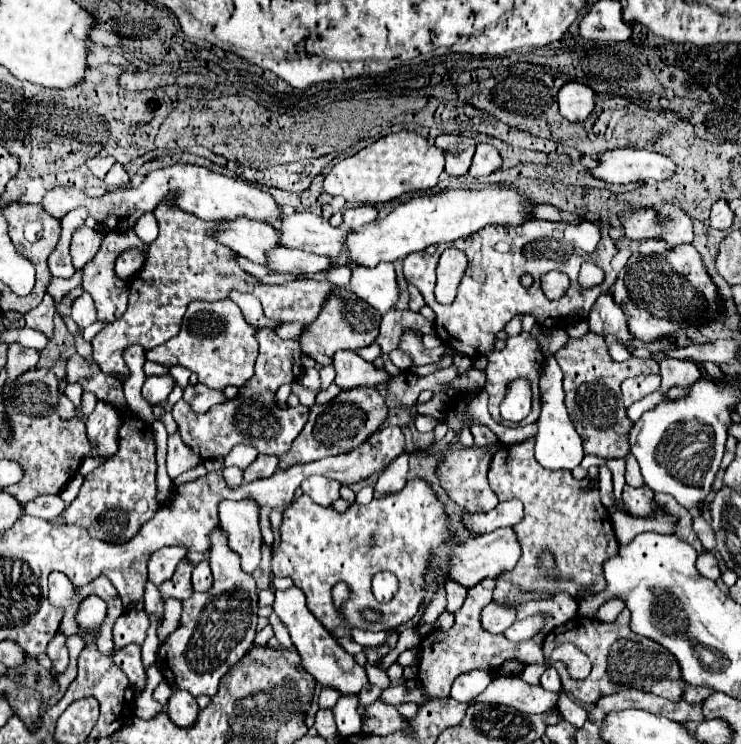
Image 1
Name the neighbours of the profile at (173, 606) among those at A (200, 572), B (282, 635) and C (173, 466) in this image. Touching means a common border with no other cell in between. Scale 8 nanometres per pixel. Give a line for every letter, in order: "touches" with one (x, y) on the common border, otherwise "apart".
A: apart
B: apart
C: apart

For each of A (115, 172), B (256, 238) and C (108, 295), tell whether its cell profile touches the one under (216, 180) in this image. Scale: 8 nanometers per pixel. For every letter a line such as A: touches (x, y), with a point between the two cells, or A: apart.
A: touches (119, 187)
B: touches (245, 218)
C: touches (120, 229)

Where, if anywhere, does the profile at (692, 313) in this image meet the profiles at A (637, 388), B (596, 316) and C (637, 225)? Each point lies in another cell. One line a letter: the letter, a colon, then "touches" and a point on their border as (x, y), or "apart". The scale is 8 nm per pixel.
A: apart
B: touches (624, 313)
C: touches (681, 244)

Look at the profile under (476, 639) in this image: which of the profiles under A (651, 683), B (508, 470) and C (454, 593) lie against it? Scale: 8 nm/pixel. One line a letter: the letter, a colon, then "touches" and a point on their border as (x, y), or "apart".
A: touches (542, 647)
B: touches (493, 589)
C: touches (463, 601)

